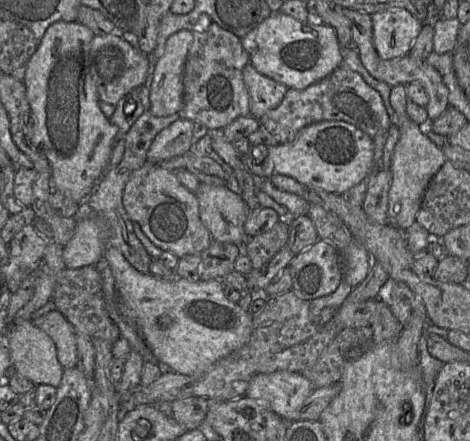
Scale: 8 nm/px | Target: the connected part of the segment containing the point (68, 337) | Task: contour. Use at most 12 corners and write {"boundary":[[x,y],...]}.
{"boundary":[[58,310],[32,323],[53,340],[63,369],[77,364],[76,331]]}

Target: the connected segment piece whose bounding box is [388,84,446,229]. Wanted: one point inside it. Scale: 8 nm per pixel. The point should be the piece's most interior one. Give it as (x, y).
(416, 159)

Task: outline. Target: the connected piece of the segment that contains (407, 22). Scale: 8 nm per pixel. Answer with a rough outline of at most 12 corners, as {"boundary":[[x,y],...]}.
{"boundary":[[402,8],[374,13],[383,60],[407,55],[423,27]]}

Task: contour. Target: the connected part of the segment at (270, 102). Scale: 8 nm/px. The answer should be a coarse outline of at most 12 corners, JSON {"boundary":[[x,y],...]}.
{"boundary":[[242,69],[256,119],[276,108],[288,87],[259,73]]}

